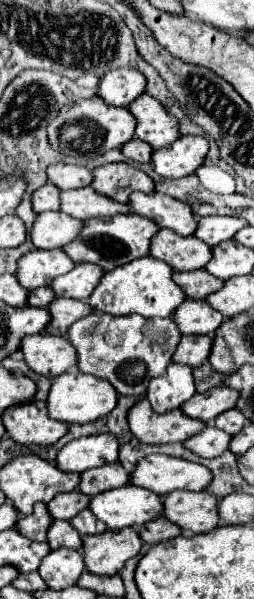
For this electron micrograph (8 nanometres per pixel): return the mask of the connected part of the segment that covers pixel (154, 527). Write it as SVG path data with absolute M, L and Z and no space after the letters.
M155 518L139 528L139 536L147 544L159 544L159 542L171 540L179 534L181 534L181 530L175 524L171 524L167 518Z

